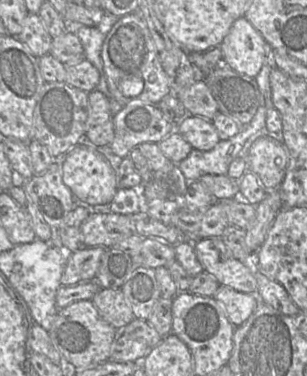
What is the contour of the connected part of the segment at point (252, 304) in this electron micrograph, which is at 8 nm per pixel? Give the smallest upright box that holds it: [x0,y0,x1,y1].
[214,285,259,327]

